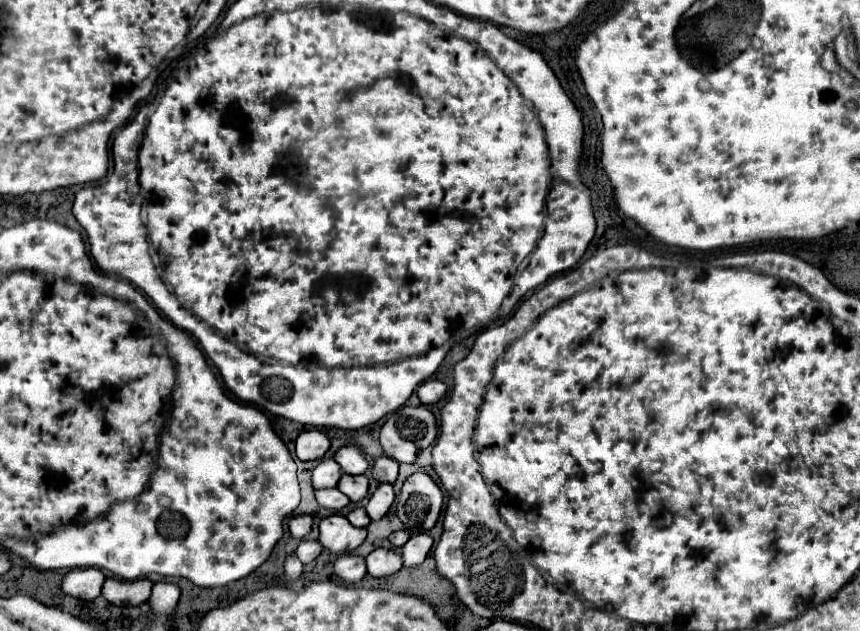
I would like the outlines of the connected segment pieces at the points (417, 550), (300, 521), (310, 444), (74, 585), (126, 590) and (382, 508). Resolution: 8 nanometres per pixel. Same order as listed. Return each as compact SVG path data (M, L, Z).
M419 533L413 535L405 545L403 545L403 565L405 567L415 567L421 565L433 547L433 537L429 533Z
M295 515L289 519L289 533L297 539L303 539L311 529L311 515Z
M319 429L301 431L297 437L297 457L301 461L319 459L329 449L329 437Z
M75 569L63 577L61 589L77 599L97 599L101 595L101 585L105 575L97 569Z
M107 579L103 585L103 597L113 605L141 605L149 599L153 589L153 581L137 579L137 581L121 581Z
M381 483L381 485L377 487L377 491L371 495L371 499L369 499L367 507L365 507L367 513L369 513L369 517L371 517L371 519L381 519L381 517L389 511L393 499L395 499L395 495L393 495L393 485L391 485L391 483Z

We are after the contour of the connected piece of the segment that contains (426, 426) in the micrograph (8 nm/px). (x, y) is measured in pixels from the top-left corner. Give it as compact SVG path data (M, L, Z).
M401 407L395 413L389 415L385 425L381 427L381 447L385 449L385 455L395 459L397 463L413 463L417 453L425 447L429 447L437 437L437 419L435 415L425 407Z

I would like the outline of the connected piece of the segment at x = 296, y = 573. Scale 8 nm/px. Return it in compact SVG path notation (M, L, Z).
M295 553L287 555L287 559L285 559L285 575L291 577L291 579L297 579L297 577L301 577L301 573L303 573L303 563L297 559L297 555Z

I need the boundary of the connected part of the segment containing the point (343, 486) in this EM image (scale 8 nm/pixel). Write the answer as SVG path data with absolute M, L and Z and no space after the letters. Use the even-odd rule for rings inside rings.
M343 475L337 483L337 489L345 493L351 501L359 501L367 495L367 477L365 475Z

